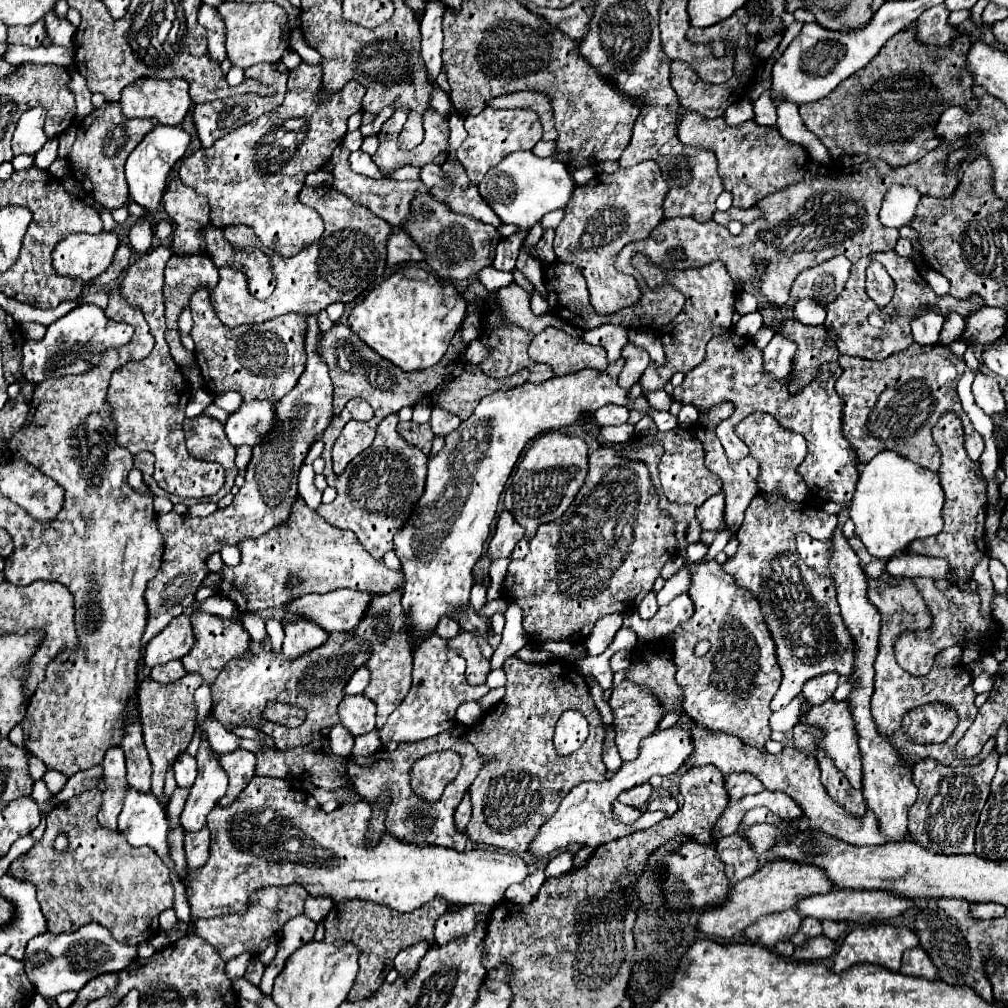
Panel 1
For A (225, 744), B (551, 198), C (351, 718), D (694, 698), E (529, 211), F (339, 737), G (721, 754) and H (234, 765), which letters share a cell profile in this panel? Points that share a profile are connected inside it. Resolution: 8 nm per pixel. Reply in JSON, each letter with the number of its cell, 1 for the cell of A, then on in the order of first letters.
{"A":1,"B":2,"C":3,"D":4,"E":2,"F":5,"G":6,"H":7}

